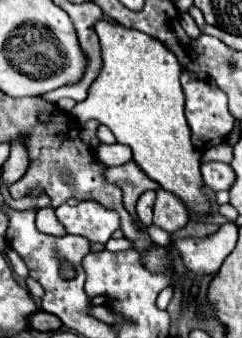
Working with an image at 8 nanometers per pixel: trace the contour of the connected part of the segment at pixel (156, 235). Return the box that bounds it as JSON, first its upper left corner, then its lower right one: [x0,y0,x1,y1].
[142,225,170,245]

